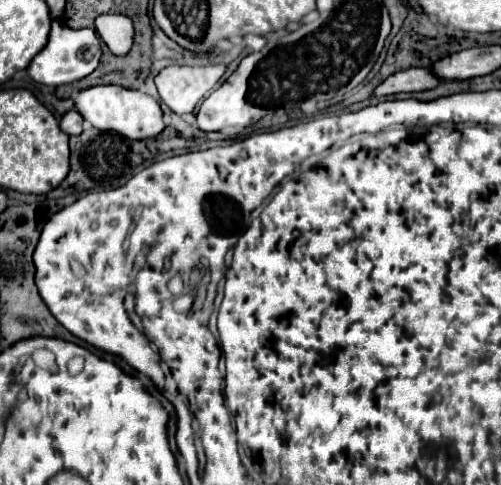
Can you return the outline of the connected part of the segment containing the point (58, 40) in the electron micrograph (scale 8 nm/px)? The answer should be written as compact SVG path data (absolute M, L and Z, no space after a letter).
M54 21L52 23L52 31L48 37L46 47L30 61L28 65L28 75L42 85L50 85L50 87L58 87L58 85L66 85L66 83L74 83L86 75L90 75L100 61L100 39L96 37L96 33L92 29L70 29L68 25L64 25L62 21Z

